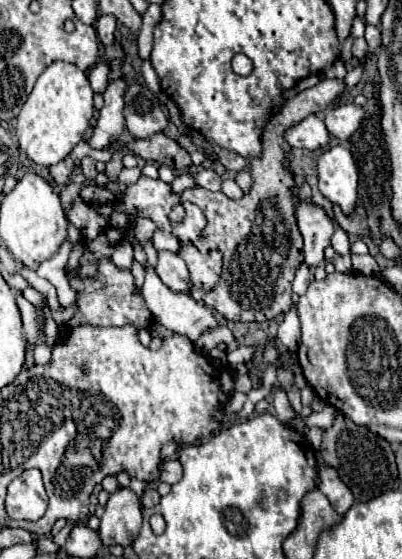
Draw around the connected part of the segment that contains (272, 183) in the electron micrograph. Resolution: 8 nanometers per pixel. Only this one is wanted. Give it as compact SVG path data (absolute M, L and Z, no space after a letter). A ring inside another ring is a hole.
M324 79L316 87L286 99L272 111L262 131L262 155L250 163L254 185L240 199L228 199L224 193L212 193L200 187L186 189L184 199L192 201L206 215L206 227L194 241L196 247L218 247L224 255L224 267L220 283L204 297L208 309L218 311L228 321L270 321L284 315L292 307L292 279L298 265L304 261L302 235L294 219L294 195L292 195L292 173L286 165L282 133L300 119L320 113L330 107L336 97L344 91L340 79ZM272 211L272 221L270 221Z

